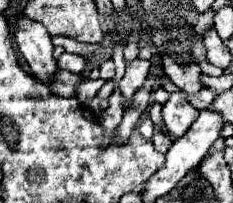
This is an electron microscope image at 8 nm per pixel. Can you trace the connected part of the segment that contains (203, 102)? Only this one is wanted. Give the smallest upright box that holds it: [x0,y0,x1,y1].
[183,88,216,110]

